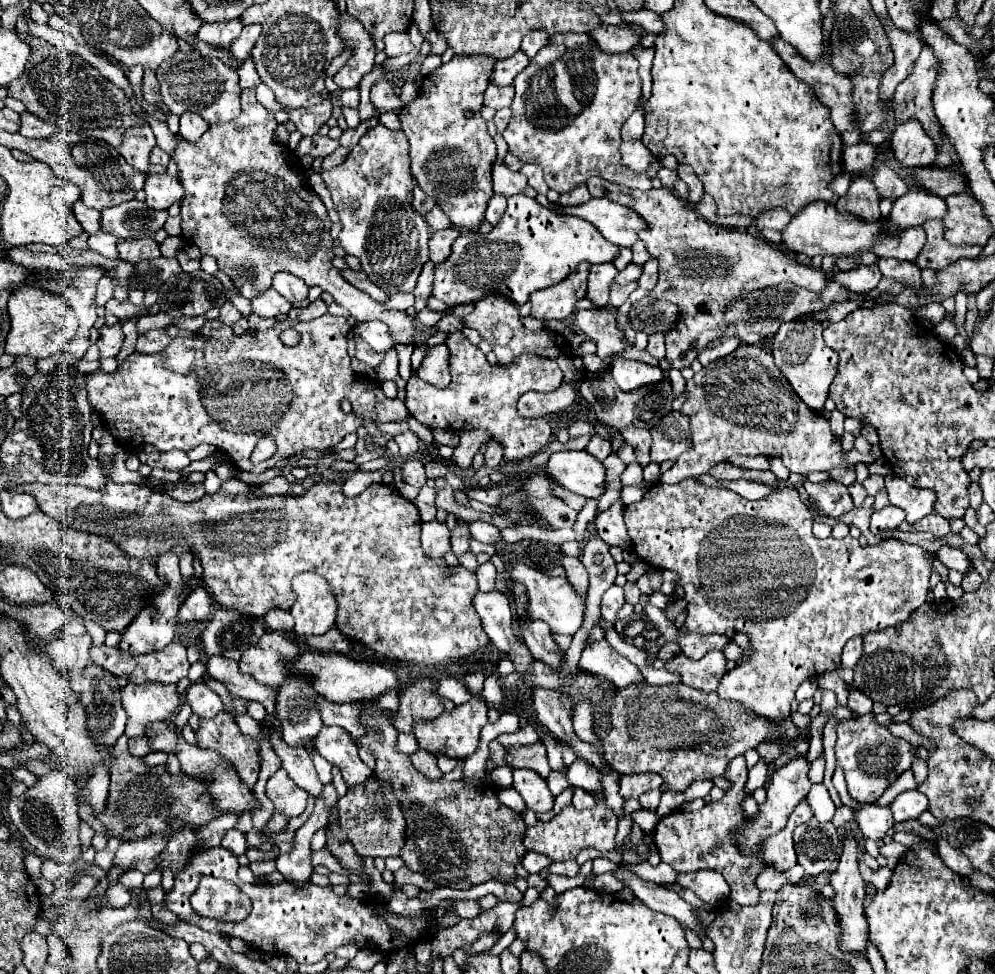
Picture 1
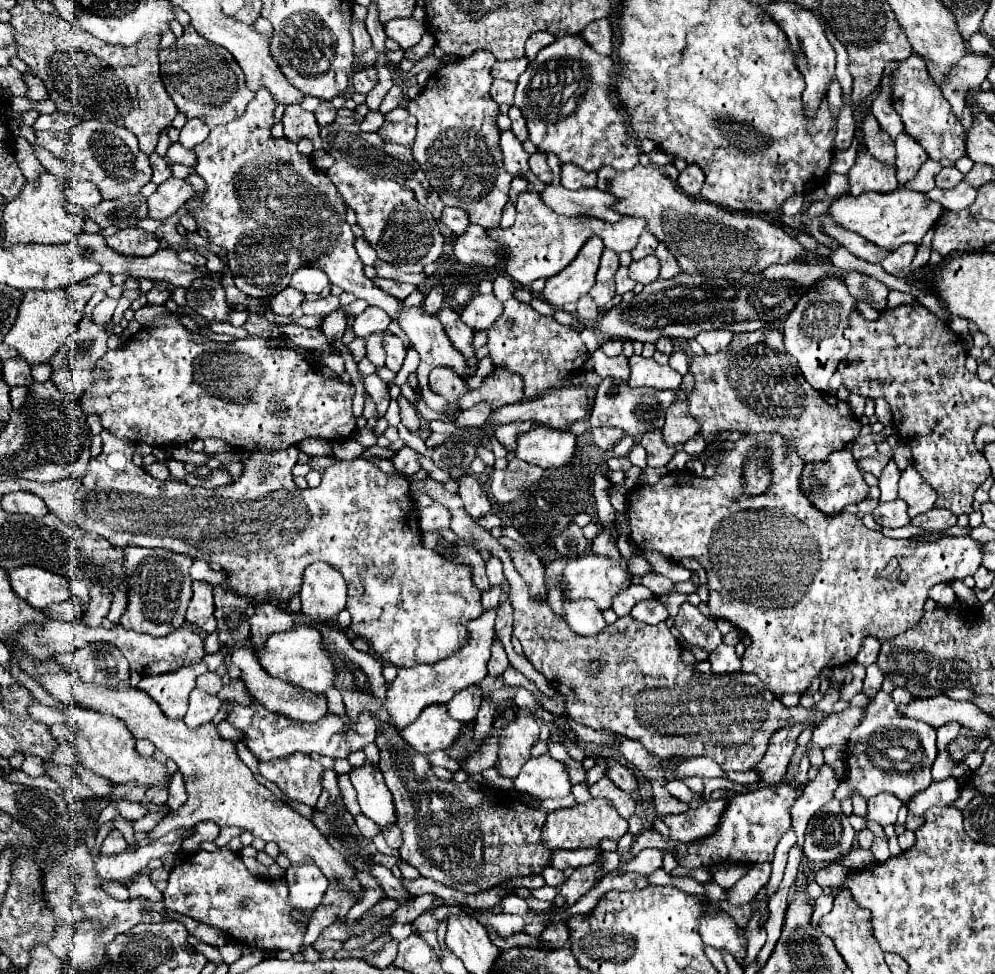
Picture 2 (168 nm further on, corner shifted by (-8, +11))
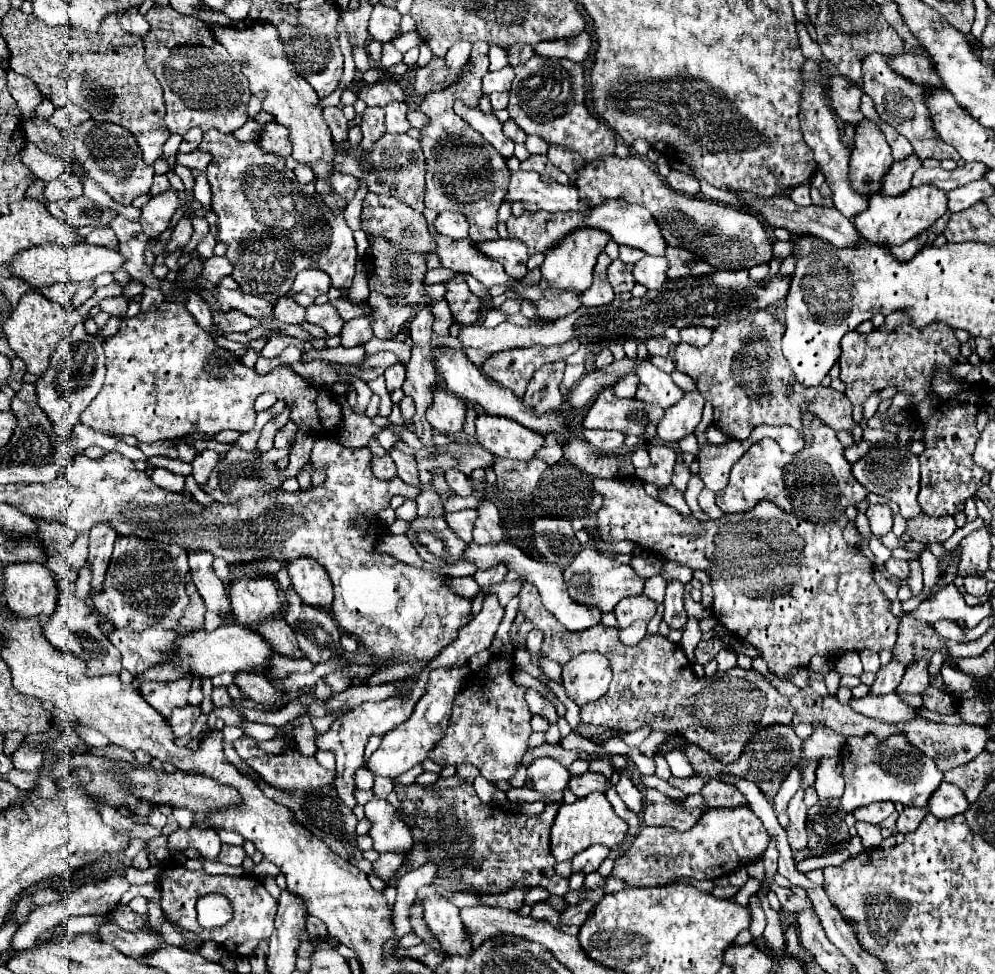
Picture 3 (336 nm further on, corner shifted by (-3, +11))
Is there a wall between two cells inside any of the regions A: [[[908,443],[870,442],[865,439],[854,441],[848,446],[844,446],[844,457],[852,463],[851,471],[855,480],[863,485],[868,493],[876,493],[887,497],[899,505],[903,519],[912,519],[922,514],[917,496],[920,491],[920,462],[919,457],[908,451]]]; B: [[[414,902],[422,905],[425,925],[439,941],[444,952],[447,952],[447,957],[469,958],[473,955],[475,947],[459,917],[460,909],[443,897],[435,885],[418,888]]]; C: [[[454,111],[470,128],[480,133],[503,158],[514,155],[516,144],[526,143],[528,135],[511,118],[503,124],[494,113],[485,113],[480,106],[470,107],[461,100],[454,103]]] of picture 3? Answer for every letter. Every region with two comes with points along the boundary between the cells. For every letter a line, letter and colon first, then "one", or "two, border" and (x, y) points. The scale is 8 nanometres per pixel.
A: two, border (872, 442), (868, 450), (852, 463)
B: one
C: two, border (504, 124), (502, 132), (515, 144)

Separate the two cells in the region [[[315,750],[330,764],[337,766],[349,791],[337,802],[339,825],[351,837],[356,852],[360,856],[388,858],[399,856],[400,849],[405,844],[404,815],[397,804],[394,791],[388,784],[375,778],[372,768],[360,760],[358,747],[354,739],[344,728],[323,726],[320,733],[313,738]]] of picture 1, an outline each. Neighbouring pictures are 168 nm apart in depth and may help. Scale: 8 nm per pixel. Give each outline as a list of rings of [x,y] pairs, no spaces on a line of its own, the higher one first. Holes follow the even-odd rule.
[[[323,726],[313,738],[313,744],[322,758],[339,768],[349,791],[355,791],[356,787],[369,783],[375,777],[372,768],[360,760],[358,747],[344,728]]]
[[[372,777],[369,783],[356,787],[355,791],[348,791],[337,802],[337,806],[339,825],[351,837],[352,844],[360,856],[371,856],[373,859],[399,856],[400,849],[405,844],[406,821],[397,804],[394,791],[388,784]]]

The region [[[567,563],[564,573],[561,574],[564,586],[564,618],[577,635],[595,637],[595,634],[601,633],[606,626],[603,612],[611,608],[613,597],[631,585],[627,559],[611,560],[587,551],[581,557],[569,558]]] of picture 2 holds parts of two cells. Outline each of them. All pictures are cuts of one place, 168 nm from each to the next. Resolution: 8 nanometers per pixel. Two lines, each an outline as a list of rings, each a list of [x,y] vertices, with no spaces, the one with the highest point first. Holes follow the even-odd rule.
[[[589,551],[581,557],[571,557],[568,565],[564,569],[563,576],[563,599],[569,602],[579,602],[579,600],[591,600],[604,612],[611,608],[613,597],[623,592],[631,585],[631,574],[627,567],[627,559],[611,560],[607,557],[595,555]]]
[[[563,599],[563,606],[564,618],[570,629],[577,635],[595,637],[595,634],[604,630],[606,624],[603,612],[594,601],[569,602],[569,600]]]

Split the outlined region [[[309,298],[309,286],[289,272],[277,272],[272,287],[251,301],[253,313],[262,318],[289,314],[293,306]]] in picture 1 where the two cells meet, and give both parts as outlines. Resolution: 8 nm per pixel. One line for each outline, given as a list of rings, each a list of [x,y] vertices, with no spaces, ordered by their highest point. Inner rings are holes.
[[[277,272],[273,277],[272,288],[294,306],[309,298],[309,286],[289,272]]]
[[[272,287],[252,299],[251,305],[253,313],[262,318],[276,318],[278,314],[289,314],[294,306]]]

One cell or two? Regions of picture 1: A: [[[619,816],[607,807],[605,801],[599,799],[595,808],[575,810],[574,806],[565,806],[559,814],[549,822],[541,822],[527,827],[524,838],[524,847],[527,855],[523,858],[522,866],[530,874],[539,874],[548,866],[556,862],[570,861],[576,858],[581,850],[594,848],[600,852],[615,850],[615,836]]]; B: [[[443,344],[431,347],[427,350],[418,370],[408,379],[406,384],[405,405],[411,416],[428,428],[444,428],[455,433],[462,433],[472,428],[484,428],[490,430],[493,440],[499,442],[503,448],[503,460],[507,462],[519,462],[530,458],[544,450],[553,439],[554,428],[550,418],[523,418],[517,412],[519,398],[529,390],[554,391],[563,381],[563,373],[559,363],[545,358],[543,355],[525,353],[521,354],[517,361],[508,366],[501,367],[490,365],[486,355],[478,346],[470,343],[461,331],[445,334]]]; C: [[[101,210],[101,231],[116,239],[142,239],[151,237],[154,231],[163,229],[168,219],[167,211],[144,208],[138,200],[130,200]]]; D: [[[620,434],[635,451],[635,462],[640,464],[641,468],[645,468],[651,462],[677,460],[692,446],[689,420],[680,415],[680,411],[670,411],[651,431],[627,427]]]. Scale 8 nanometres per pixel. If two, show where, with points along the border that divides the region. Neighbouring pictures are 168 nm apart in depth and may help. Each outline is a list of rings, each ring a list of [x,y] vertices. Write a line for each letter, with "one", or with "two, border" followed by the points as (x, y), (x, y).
A: two, border (527, 851), (531, 850), (545, 854), (553, 860)
B: two, border (443, 342), (448, 349), (449, 383), (445, 387), (436, 388), (414, 374)
C: one
D: two, border (651, 431), (650, 437), (652, 442), (649, 449), (651, 461)

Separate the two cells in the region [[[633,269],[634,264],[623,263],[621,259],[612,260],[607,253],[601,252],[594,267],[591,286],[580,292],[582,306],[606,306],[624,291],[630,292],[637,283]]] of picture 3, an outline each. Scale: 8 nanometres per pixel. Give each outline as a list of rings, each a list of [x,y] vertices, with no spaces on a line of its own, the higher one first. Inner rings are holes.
[[[601,252],[594,267],[591,286],[580,292],[579,300],[582,306],[598,308],[609,305],[616,299],[616,293],[613,292],[606,275],[611,263],[612,259],[607,256],[607,253]]]
[[[621,259],[612,260],[606,275],[616,296],[624,293],[624,291],[630,292],[635,287],[637,280],[633,275],[633,269],[634,264],[623,263]]]

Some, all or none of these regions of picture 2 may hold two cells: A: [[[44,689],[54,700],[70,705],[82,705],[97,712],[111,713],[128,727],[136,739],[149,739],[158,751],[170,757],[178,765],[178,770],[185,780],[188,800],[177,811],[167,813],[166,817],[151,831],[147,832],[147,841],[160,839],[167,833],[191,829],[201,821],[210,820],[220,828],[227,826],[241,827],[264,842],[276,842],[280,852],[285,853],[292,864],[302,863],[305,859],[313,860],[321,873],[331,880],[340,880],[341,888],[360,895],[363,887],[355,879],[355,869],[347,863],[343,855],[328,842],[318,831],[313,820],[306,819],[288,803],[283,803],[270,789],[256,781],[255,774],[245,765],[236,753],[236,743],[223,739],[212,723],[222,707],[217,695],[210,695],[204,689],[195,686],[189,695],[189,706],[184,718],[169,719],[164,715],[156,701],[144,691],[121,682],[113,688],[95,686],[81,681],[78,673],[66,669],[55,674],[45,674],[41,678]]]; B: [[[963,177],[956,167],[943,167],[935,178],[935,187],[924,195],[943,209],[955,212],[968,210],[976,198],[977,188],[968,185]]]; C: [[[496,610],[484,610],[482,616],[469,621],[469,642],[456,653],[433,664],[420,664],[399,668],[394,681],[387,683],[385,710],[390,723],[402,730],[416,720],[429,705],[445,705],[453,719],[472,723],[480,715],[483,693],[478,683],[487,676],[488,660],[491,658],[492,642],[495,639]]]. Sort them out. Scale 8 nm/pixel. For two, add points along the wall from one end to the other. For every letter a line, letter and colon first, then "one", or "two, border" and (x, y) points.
A: two, border (184, 718), (183, 721), (192, 728), (198, 727), (205, 722), (211, 722)
B: two, border (962, 180), (948, 188), (935, 186)
C: two, border (476, 685), (471, 684), (460, 689), (446, 703), (447, 705)

